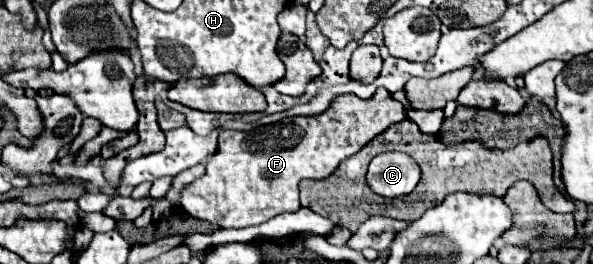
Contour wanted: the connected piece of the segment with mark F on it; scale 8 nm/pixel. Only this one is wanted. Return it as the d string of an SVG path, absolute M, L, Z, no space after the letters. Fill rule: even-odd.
M378 88L368 100L340 94L322 114L294 116L288 124L274 122L250 132L220 130L218 150L206 162L206 174L182 190L180 205L190 216L220 228L254 226L278 214L296 212L300 180L330 176L344 158L404 118L404 106L386 88Z

